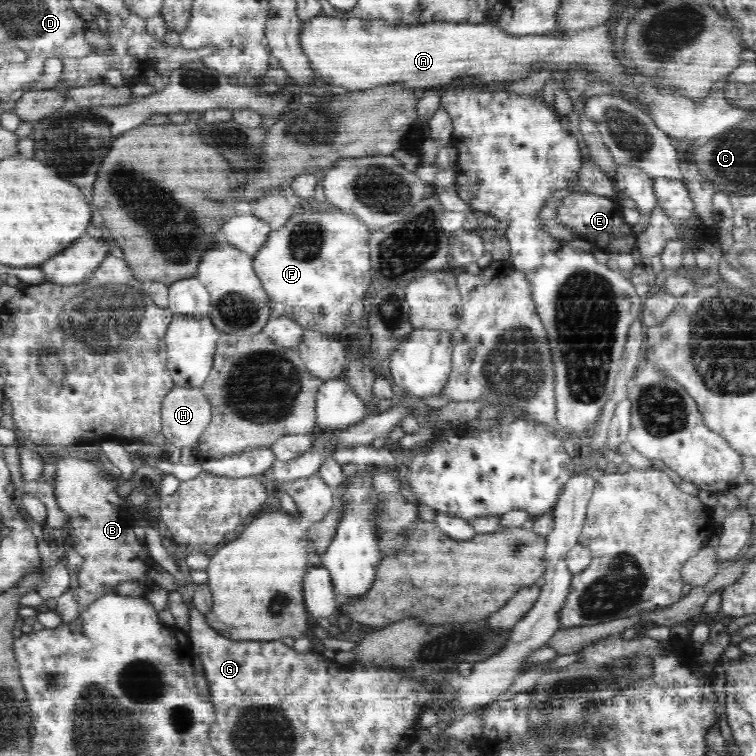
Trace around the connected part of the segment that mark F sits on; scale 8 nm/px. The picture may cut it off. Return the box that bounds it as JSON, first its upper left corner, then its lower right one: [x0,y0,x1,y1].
[253,210,370,334]

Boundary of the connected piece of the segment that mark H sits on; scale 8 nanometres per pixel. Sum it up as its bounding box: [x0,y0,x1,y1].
[161,385,213,449]

